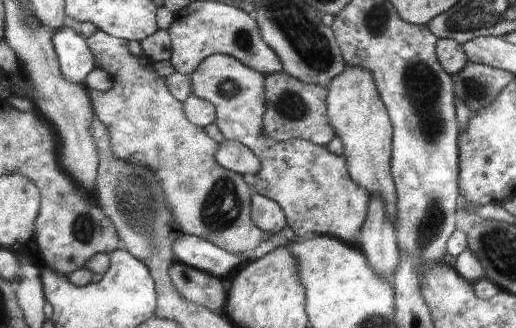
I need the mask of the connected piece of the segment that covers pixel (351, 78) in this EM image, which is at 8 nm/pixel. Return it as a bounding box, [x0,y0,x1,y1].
[326,65,397,224]

